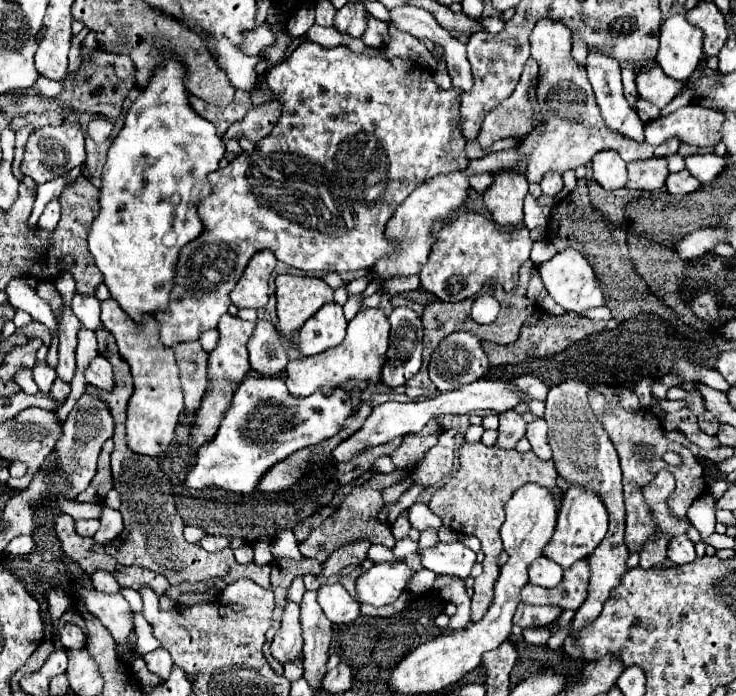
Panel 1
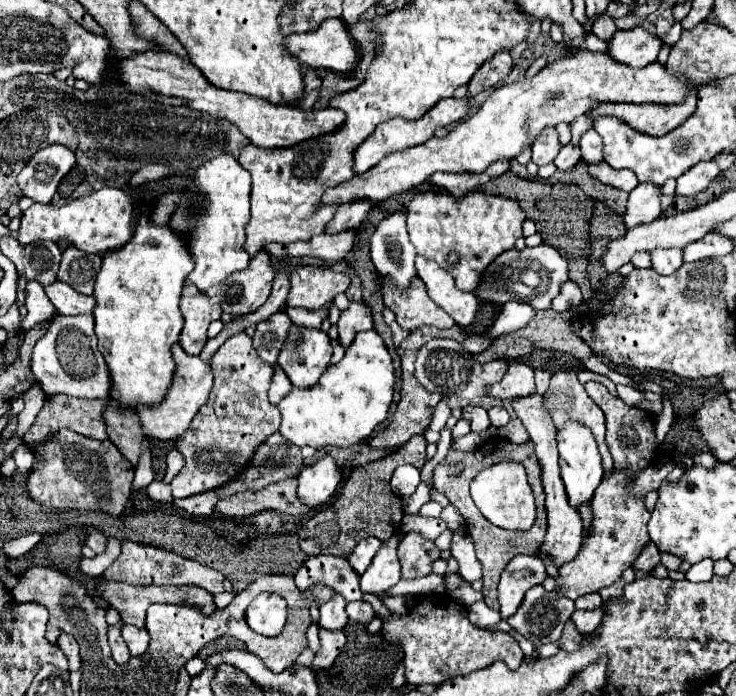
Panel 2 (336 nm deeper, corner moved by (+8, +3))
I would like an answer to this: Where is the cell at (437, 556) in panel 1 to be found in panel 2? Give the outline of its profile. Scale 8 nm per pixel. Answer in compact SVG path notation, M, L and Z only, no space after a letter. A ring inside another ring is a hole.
M368 537L364 541L360 541L352 553L346 557L346 561L350 563L350 567L362 575L366 571L366 567L372 563L372 555L376 553L376 549L380 549L380 541L376 537Z

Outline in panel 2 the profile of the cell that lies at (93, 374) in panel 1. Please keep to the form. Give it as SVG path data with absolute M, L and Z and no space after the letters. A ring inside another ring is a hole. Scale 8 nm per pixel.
M110 403L108 413L104 413L104 421L108 427L108 439L120 449L120 453L130 461L132 467L138 467L142 441L146 439L146 435L136 411L120 409L116 403Z

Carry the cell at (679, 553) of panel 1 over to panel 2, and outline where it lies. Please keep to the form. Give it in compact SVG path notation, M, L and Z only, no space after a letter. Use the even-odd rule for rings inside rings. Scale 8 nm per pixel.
M646 543L646 547L642 549L642 553L632 563L632 569L636 569L636 571L650 571L658 563L660 563L660 551L652 543Z

